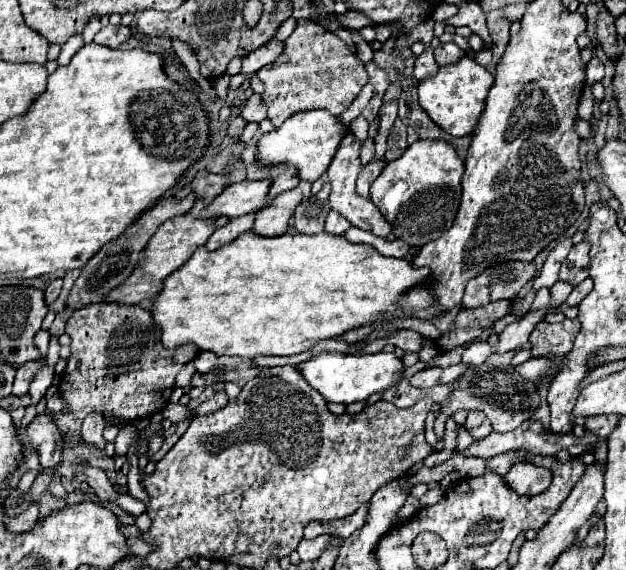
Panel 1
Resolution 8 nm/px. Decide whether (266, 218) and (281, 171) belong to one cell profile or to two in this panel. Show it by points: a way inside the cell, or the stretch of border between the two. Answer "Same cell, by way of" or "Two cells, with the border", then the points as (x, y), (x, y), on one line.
Two cells, with the border (268, 202), (271, 202), (278, 194), (296, 188), (301, 181)

